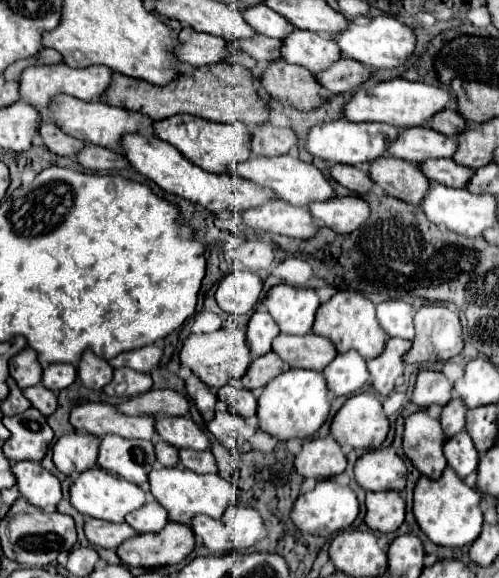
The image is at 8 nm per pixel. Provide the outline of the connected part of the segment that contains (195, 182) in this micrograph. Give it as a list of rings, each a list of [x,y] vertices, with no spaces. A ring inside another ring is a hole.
[[[128,133],[122,137],[120,147],[124,151],[126,161],[130,163],[130,167],[136,173],[154,181],[164,191],[174,193],[178,197],[184,197],[196,205],[202,205],[208,211],[230,209],[232,213],[238,215],[250,207],[258,207],[264,201],[272,199],[270,189],[262,189],[260,185],[254,185],[252,181],[246,181],[238,175],[212,175],[212,173],[200,169],[198,165],[192,165],[190,161],[186,161],[186,157],[182,157],[182,153],[178,153],[178,149],[174,149],[170,143],[166,143],[158,137]]]

